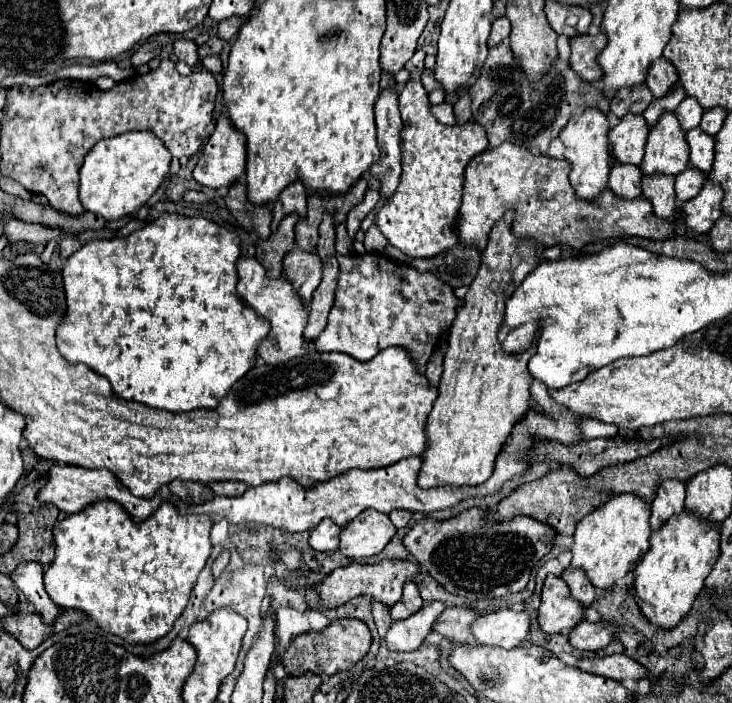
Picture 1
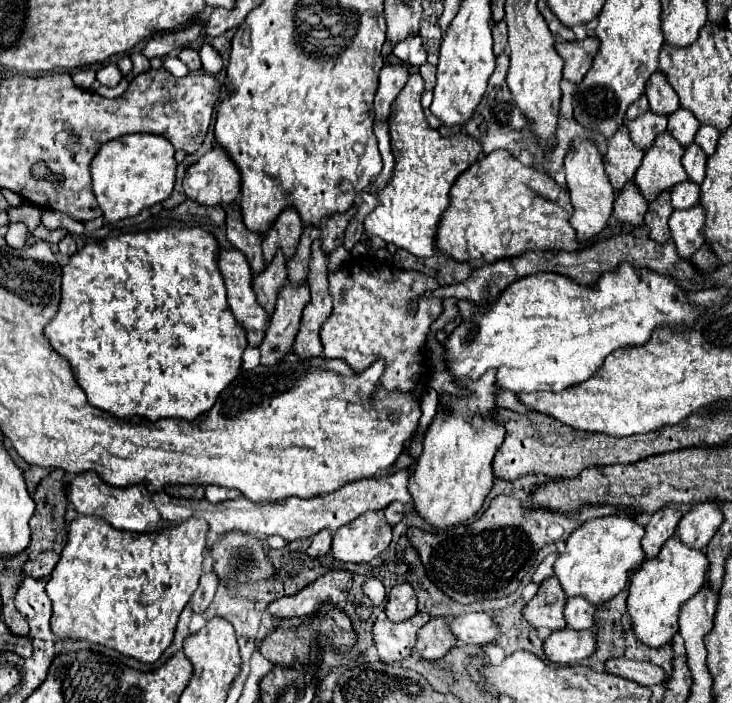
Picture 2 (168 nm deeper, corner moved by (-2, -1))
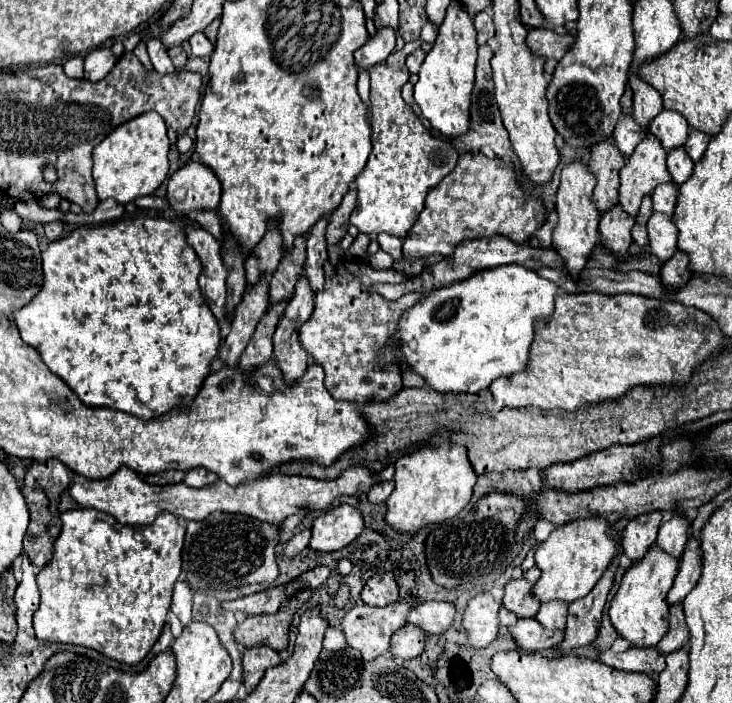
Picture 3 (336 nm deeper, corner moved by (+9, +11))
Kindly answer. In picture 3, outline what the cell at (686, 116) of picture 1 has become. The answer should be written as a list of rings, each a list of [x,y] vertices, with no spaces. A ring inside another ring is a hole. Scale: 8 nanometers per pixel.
[[[662,110],[650,124],[650,134],[654,134],[660,144],[664,146],[664,150],[674,150],[680,148],[690,134],[690,126],[688,122],[674,110]]]

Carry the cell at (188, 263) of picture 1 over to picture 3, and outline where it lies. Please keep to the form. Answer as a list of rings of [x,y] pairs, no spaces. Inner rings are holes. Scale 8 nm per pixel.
[[[142,216],[130,220],[116,220],[102,226],[80,226],[70,236],[48,244],[48,248],[42,252],[42,268],[44,268],[42,290],[24,308],[14,310],[14,322],[26,344],[34,346],[40,352],[42,362],[56,376],[60,376],[86,406],[96,406],[96,408],[108,406],[120,412],[128,412],[132,416],[140,416],[142,420],[152,420],[156,416],[162,416],[164,412],[170,412],[178,404],[192,402],[204,378],[208,376],[210,360],[214,360],[218,354],[220,326],[198,288],[200,260],[196,258],[196,252],[188,246],[182,226],[164,218],[142,218]]]

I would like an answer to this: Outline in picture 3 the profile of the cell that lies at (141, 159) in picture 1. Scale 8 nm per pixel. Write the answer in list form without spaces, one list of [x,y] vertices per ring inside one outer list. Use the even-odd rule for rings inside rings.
[[[140,114],[120,124],[92,152],[98,198],[114,198],[120,204],[128,204],[140,196],[152,194],[168,176],[168,150],[170,140],[160,114]]]

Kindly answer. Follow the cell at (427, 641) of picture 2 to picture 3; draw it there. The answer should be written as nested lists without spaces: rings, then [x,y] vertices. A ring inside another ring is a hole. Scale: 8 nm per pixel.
[[[404,624],[404,628],[396,630],[390,640],[390,652],[396,658],[402,660],[412,660],[422,654],[424,650],[424,640],[426,634],[420,628],[414,628],[412,624]]]

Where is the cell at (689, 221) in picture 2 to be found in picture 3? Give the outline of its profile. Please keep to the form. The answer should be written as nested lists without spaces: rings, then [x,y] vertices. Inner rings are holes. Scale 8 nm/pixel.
[[[652,214],[646,230],[648,230],[648,248],[650,254],[654,254],[660,262],[666,262],[668,258],[672,258],[672,254],[676,252],[676,238],[678,238],[678,230],[672,226],[672,218],[664,216],[664,214]]]

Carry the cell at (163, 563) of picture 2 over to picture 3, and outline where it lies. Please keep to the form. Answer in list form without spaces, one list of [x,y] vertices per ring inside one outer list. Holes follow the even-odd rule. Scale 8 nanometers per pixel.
[[[92,508],[64,512],[54,556],[36,576],[42,594],[40,608],[34,614],[36,638],[86,646],[112,660],[136,666],[150,652],[166,624],[172,586],[182,570],[184,532],[184,524],[170,512],[162,512],[150,526],[124,526],[114,516]]]

